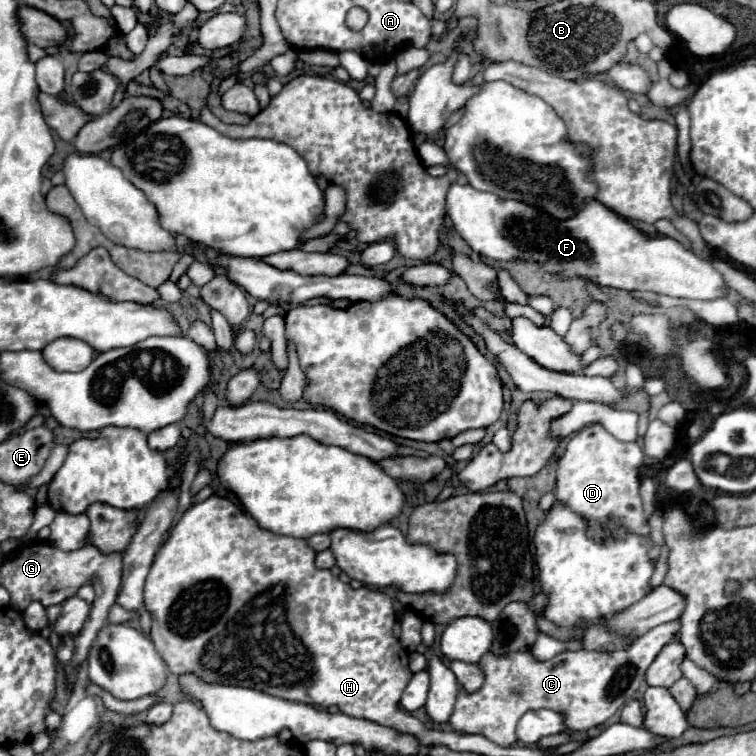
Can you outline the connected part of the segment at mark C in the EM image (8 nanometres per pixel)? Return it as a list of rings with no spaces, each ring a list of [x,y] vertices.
[[[666,622],[632,640],[624,650],[568,650],[546,662],[534,660],[530,652],[508,654],[508,658],[496,658],[488,652],[480,660],[486,674],[484,686],[476,694],[458,694],[450,724],[456,732],[482,734],[498,746],[510,746],[518,740],[512,730],[524,714],[524,708],[550,708],[564,716],[564,728],[568,732],[582,734],[592,726],[604,724],[620,706],[634,698],[648,666],[674,636],[676,622]]]

